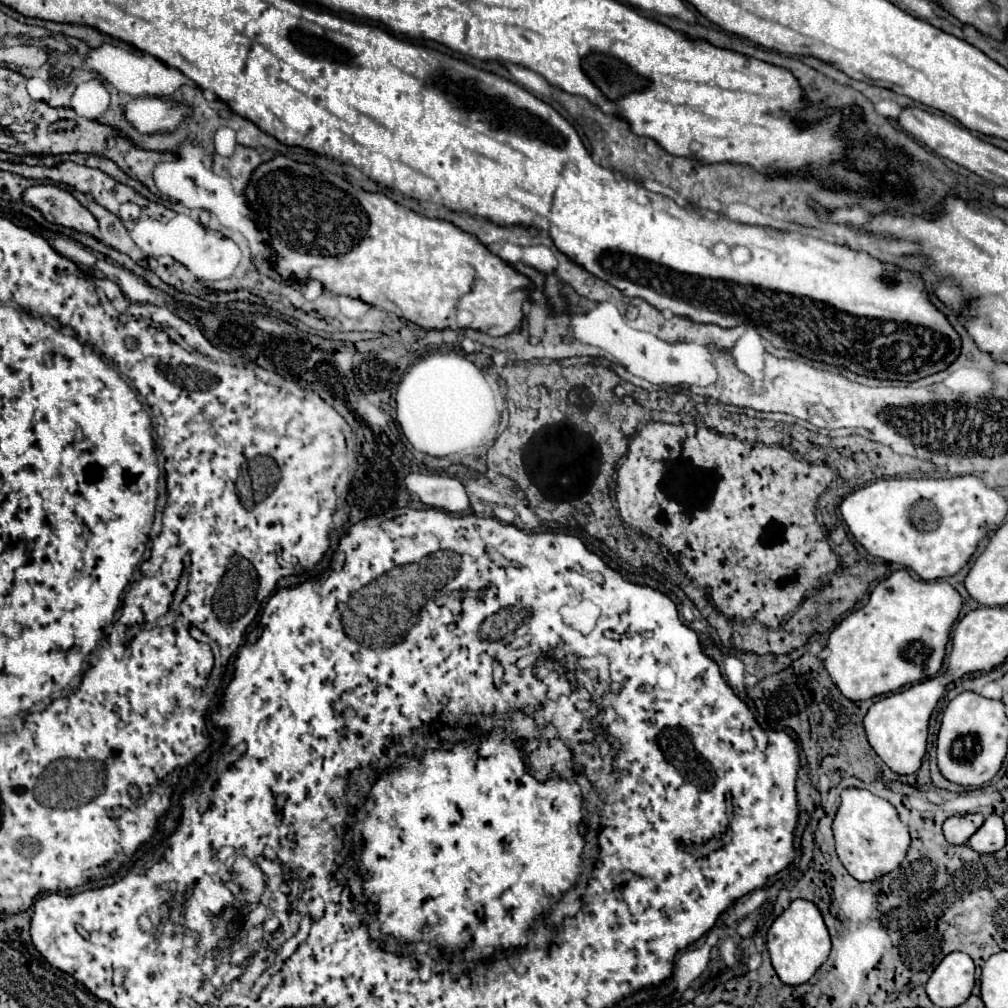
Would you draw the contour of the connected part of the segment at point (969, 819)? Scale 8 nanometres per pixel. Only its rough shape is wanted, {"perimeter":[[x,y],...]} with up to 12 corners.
{"perimeter":[[982,813],[944,821],[952,845],[966,843],[984,823]]}

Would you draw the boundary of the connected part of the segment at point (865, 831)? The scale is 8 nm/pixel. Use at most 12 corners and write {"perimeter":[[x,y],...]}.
{"perimeter":[[844,789],[836,853],[856,881],[894,871],[910,847],[896,809]]}

